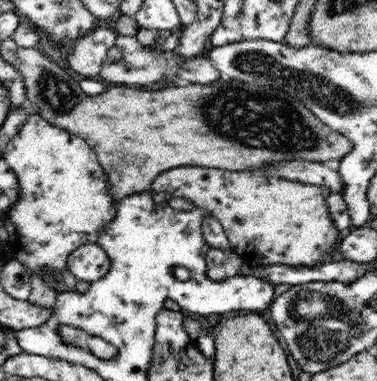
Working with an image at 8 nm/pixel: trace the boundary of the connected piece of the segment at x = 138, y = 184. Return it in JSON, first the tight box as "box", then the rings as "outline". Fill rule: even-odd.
{"box":[17,48,351,202],"outline":[[[38,48],[17,49],[17,69],[22,76],[26,99],[32,113],[42,116],[48,123],[65,129],[68,133],[83,138],[94,150],[102,170],[108,176],[110,196],[118,202],[129,195],[152,191],[152,181],[167,169],[181,165],[220,168],[230,171],[252,171],[280,161],[303,159],[324,162],[327,159],[340,161],[350,152],[351,142],[341,133],[336,133],[318,119],[297,99],[288,97],[283,90],[263,88],[254,83],[242,83],[235,79],[221,78],[210,85],[192,83],[185,87],[162,86],[162,91],[138,91],[130,87],[108,87],[96,97],[89,97],[78,85],[78,81],[46,58]],[[206,105],[206,119],[200,117],[200,107]]]}

